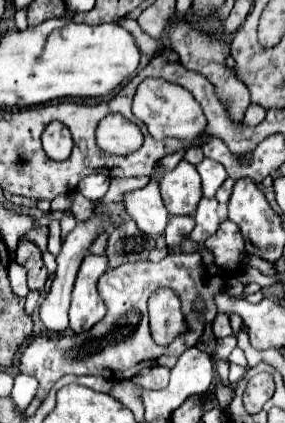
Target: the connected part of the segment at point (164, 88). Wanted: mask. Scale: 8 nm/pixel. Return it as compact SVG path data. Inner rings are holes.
M145 79L133 97L133 115L143 121L149 129L149 135L155 139L175 137L175 139L193 139L203 133L207 121L199 107L199 103L193 99L193 95L173 83L167 83L165 79Z

